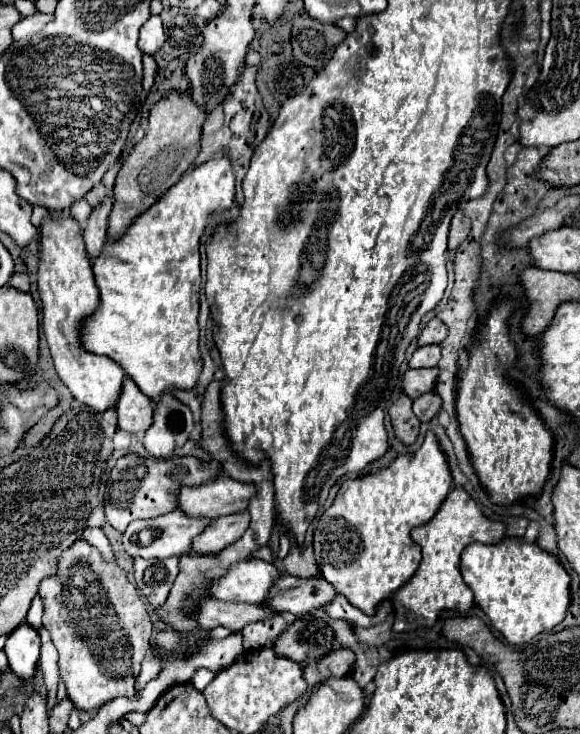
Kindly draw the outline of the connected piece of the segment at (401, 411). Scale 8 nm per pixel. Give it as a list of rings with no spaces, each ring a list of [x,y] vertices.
[[[401,393],[399,399],[389,407],[389,415],[391,415],[395,435],[407,445],[417,439],[419,425],[421,425],[419,419],[415,417],[411,405],[413,405],[413,399],[407,393]]]

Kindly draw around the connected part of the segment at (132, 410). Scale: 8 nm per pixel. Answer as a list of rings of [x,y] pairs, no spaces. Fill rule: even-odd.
[[[125,377],[125,385],[121,389],[121,397],[115,409],[119,417],[119,429],[127,433],[143,435],[153,421],[151,401],[137,389],[137,383],[133,383],[131,377]]]

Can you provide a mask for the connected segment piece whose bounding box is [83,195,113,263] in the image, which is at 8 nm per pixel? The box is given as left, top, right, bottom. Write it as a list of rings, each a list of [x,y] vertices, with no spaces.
[[[107,195],[105,203],[101,207],[93,209],[89,221],[83,227],[83,241],[85,241],[87,257],[91,263],[97,259],[97,255],[101,253],[101,249],[107,241],[107,219],[109,219],[111,205],[113,205],[113,197]]]

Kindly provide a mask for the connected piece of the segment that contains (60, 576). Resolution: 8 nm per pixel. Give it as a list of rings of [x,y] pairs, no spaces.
[[[77,539],[59,559],[59,569],[39,585],[43,599],[43,627],[49,631],[59,651],[59,673],[67,685],[67,695],[81,711],[99,711],[105,703],[117,697],[135,697],[135,677],[141,671],[141,661],[151,649],[153,625],[141,601],[139,591],[129,583],[127,575],[117,565],[107,565],[101,553],[83,539]]]

